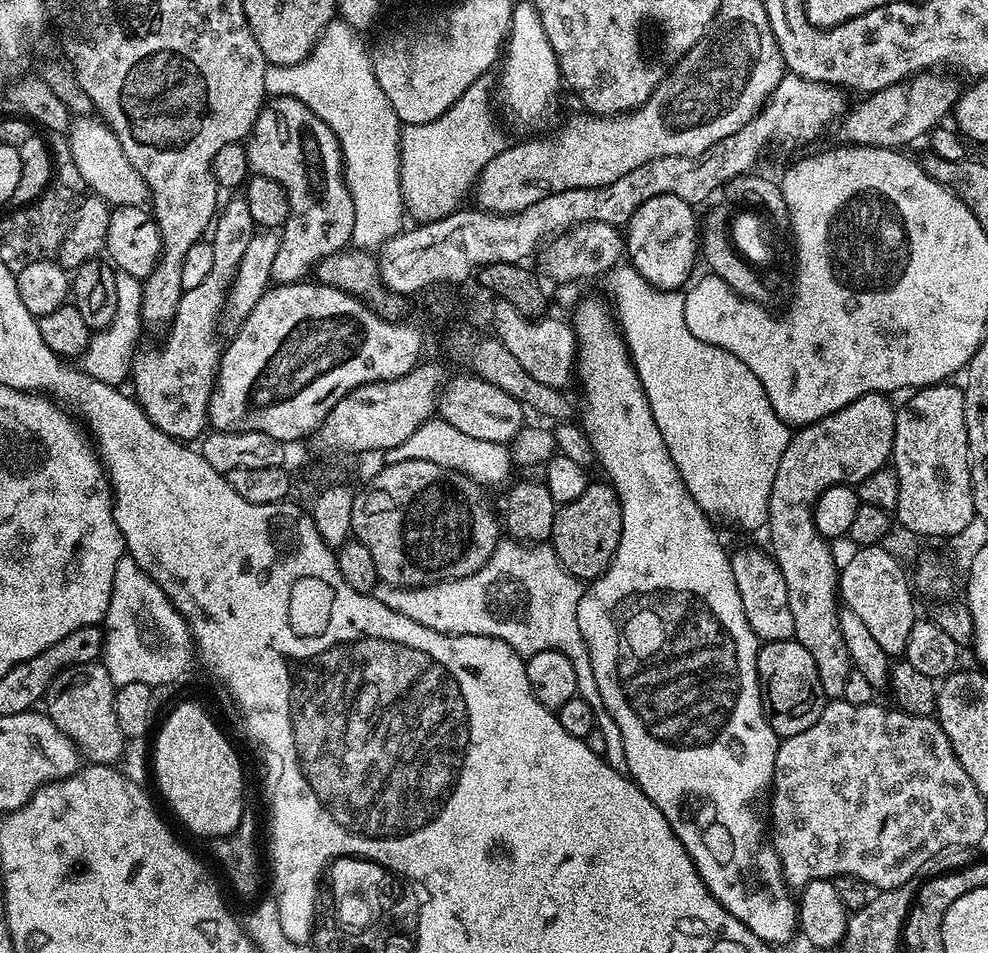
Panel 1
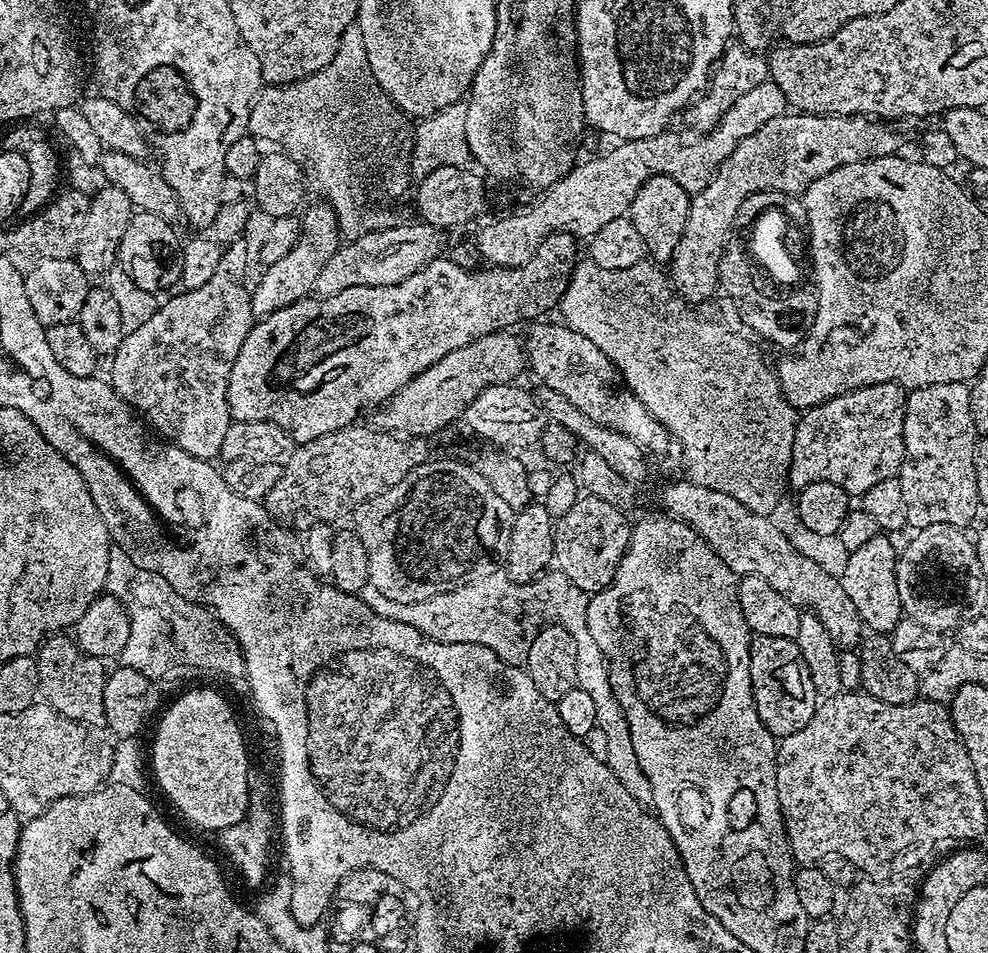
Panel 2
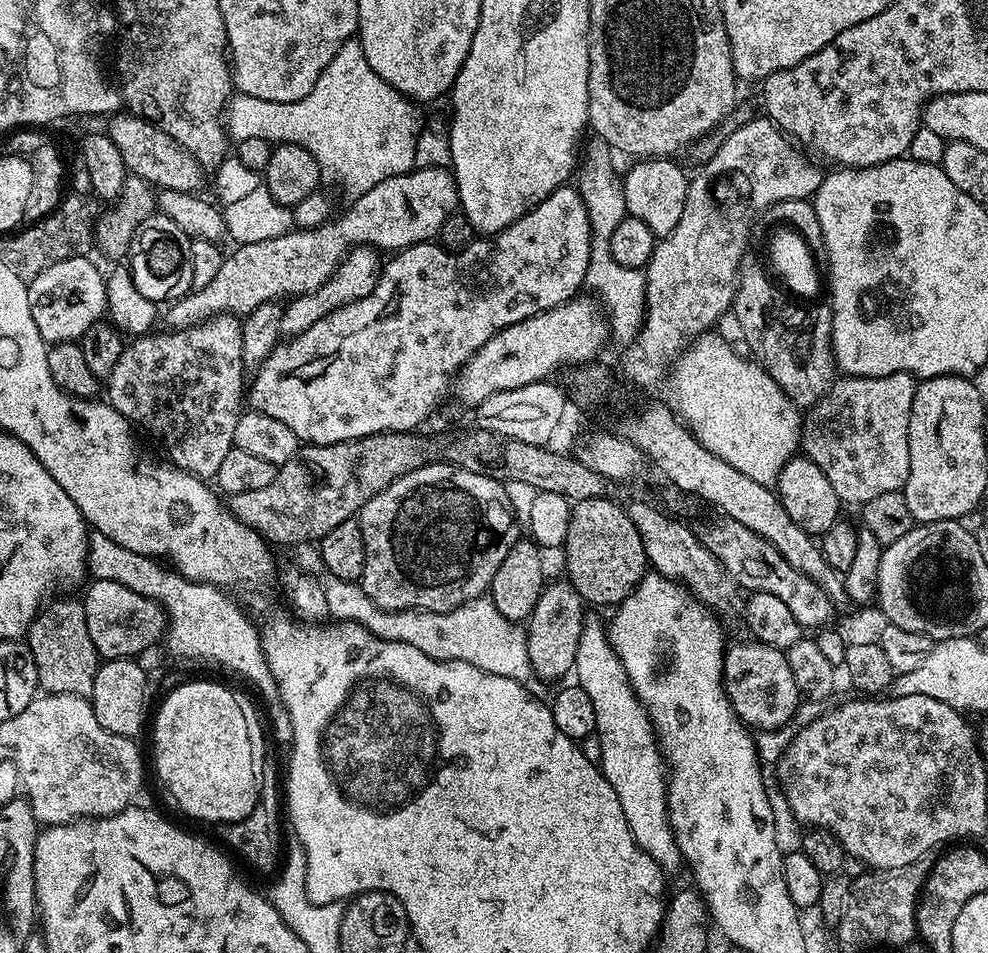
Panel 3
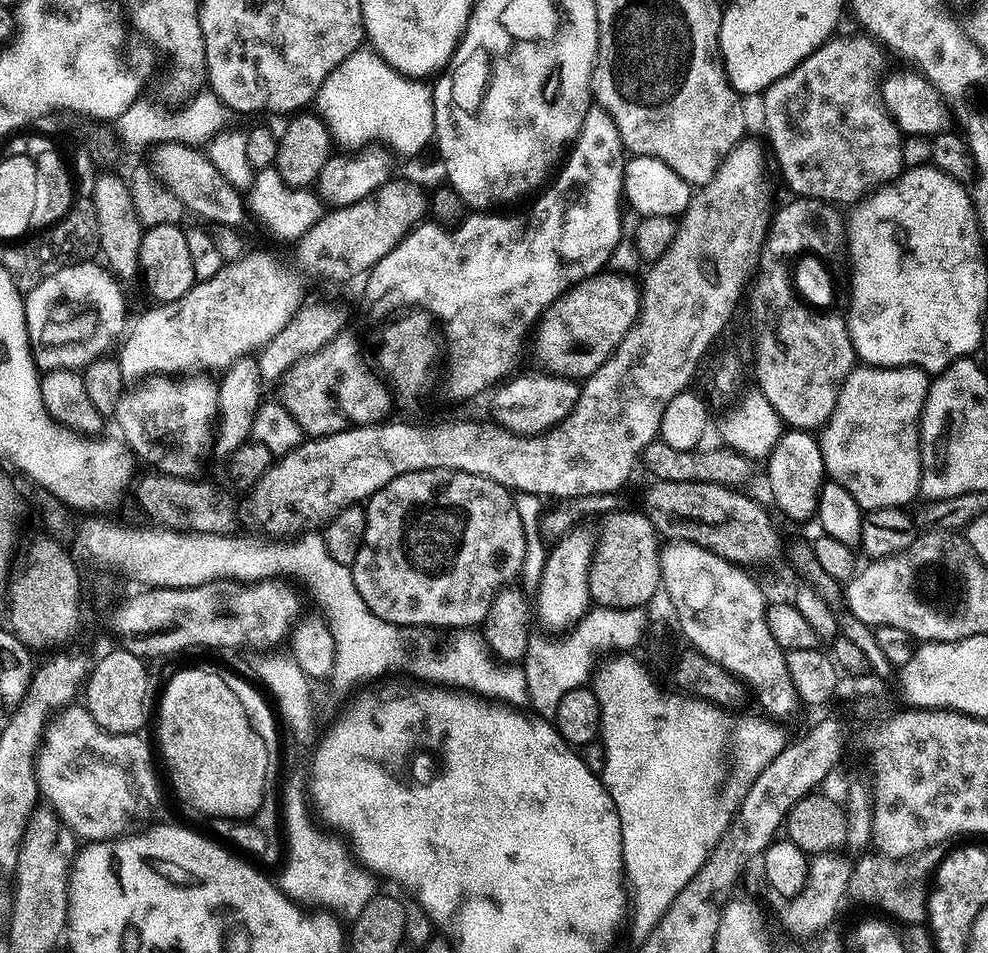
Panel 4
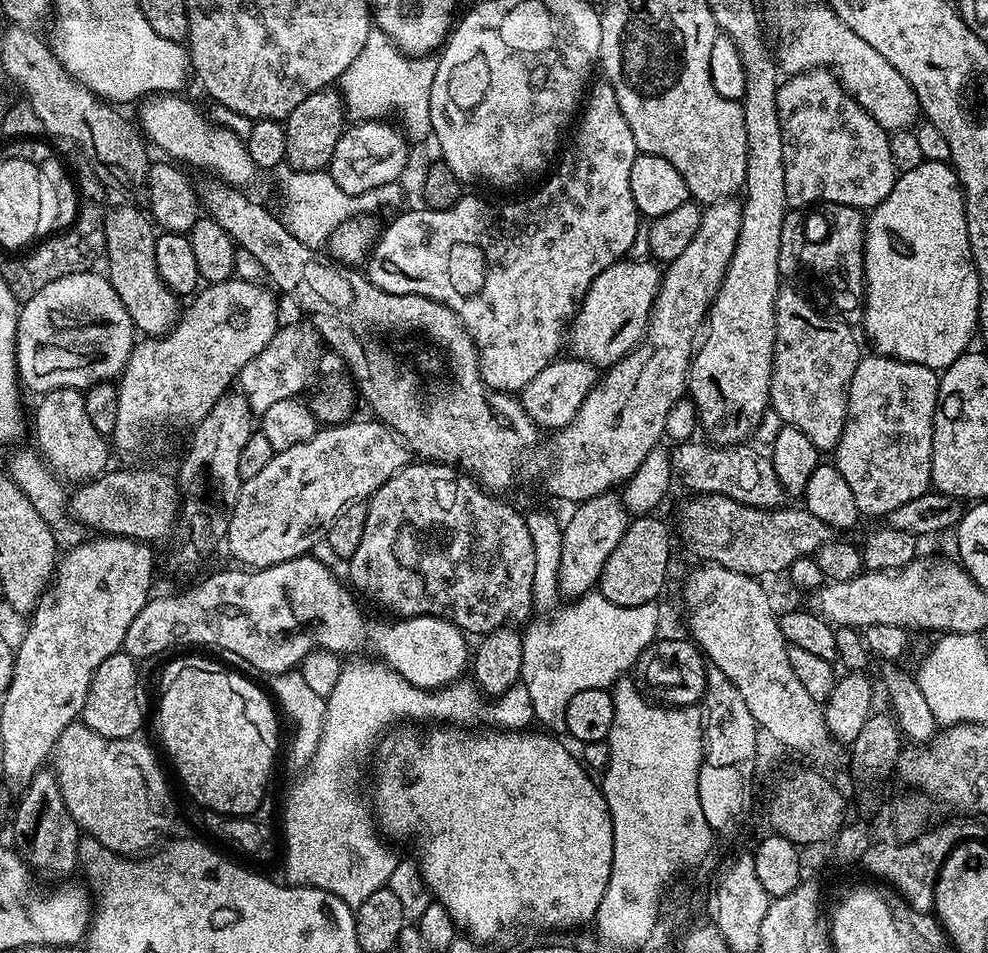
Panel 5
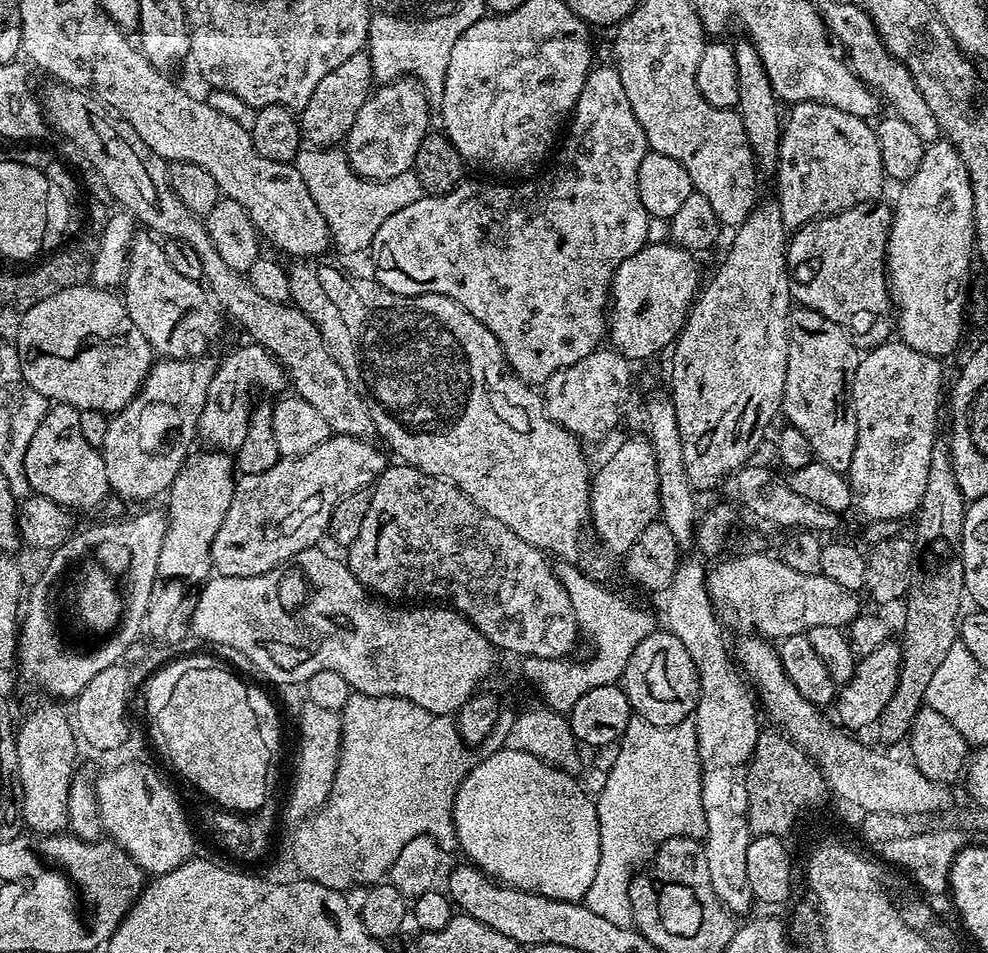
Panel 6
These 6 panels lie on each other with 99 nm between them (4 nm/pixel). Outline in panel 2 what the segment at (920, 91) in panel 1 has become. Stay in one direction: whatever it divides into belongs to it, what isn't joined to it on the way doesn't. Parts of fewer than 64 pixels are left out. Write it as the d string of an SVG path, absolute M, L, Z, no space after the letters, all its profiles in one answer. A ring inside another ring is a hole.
M788 115L770 118L770 122L754 134L742 138L730 158L726 158L710 178L706 190L689 199L686 230L682 230L682 238L670 261L672 286L685 301L704 300L712 291L717 291L718 262L729 247L731 224L747 196L755 192L785 192L787 196L796 196L805 192L810 182L822 178L822 174L830 174L830 170L838 170L838 166L870 160L873 156L895 156L903 149L900 147L904 136L896 129L899 127L880 118Z

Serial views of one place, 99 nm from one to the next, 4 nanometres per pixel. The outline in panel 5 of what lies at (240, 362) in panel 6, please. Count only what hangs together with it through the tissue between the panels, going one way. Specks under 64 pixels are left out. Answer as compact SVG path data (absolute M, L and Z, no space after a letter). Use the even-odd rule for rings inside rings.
M301 322L297 328L281 327L276 331L266 350L262 350L258 358L246 362L238 377L239 395L246 397L252 413L265 412L274 402L297 399L301 395L300 391L308 384L308 375L312 372L312 363L320 348L322 349L320 335L307 322Z

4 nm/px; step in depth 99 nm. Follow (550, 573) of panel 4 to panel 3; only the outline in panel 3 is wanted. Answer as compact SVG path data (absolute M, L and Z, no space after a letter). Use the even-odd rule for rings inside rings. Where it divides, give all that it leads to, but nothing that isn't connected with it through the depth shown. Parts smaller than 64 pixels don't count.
M561 578L557 584L549 583L545 587L526 621L530 666L537 677L540 675L544 680L560 680L575 669L580 636L586 631L584 611L586 605L583 598L567 579Z

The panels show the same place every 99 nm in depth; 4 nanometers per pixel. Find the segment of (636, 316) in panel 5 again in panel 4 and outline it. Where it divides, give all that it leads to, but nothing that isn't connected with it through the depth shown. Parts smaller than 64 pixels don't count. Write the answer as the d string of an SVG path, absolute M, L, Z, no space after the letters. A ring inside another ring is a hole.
M601 270L595 276L588 276L573 288L560 295L555 302L544 311L534 328L536 341L532 344L532 352L541 364L545 373L554 376L565 376L568 380L583 381L598 366L605 364L615 350L626 338L630 326L640 312L640 288L631 275Z

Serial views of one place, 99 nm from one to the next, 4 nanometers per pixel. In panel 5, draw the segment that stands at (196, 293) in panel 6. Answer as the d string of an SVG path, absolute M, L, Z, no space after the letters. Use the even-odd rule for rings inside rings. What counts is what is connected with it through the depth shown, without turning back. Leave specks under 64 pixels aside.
M120 204L117 208L107 209L104 247L106 264L108 260L106 275L122 306L126 306L126 314L130 314L133 328L145 337L155 338L172 331L182 315L182 304L176 293L168 289L166 282L162 282L158 262L154 260L158 232L149 213L141 208L135 208L132 204Z

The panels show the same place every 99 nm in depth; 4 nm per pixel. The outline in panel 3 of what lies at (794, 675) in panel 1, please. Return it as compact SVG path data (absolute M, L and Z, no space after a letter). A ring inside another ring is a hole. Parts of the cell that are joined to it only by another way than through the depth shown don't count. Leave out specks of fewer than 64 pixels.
M751 642L752 644L736 644L727 649L724 654L724 689L728 691L728 697L732 703L732 708L736 712L736 716L743 724L747 724L749 729L759 730L761 732L773 732L775 728L788 728L793 723L796 710L802 703L802 697L798 686L794 682L794 674L790 670L790 662L788 661L788 654L785 649L775 648L774 646L766 646L759 642Z

